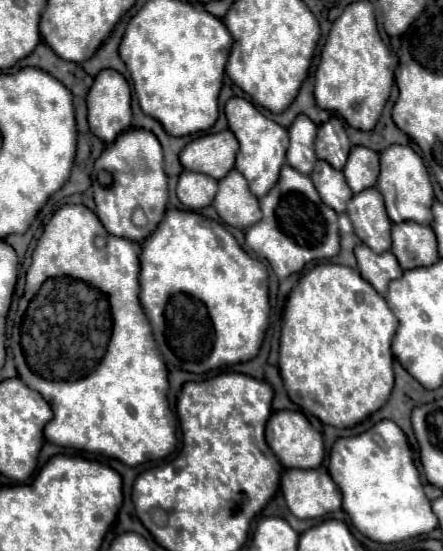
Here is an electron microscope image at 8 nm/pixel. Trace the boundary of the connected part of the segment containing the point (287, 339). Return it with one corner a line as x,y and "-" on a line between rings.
340,264
314,266
292,288
282,321
278,367
290,400
324,424
336,428
356,426
372,412
380,410
394,388
394,356
390,342
396,328
398,320
386,300
356,270

